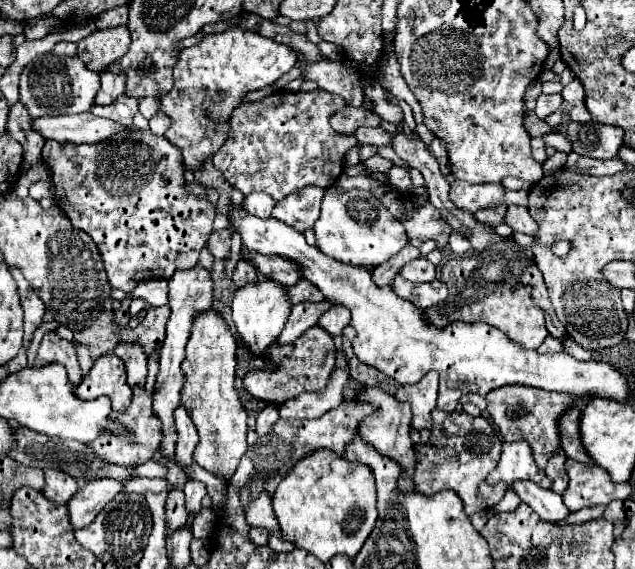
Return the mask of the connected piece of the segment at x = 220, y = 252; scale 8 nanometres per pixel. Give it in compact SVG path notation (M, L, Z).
M224 228L220 232L212 232L210 240L208 240L208 250L212 252L214 258L220 258L220 260L228 262L232 258L230 240L232 240L232 232L228 228Z

